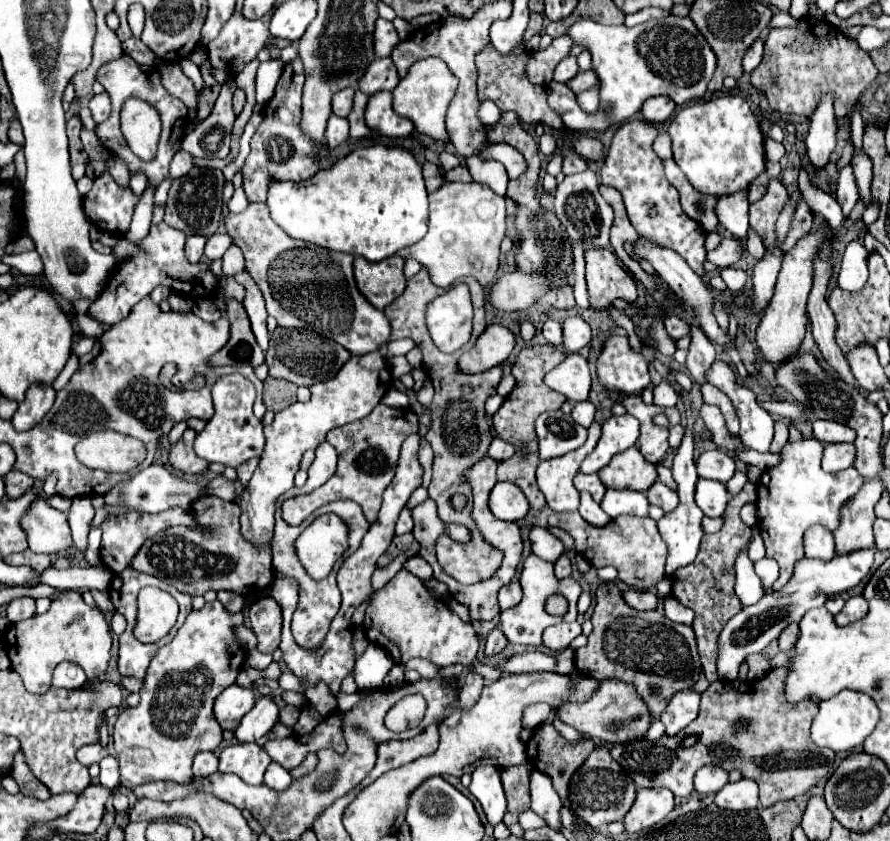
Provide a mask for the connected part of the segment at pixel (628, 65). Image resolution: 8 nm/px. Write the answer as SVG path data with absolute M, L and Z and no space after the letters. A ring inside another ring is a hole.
M668 15L668 17L662 17L662 19L650 19L650 21L646 21L642 25L636 25L636 27L626 27L626 25L604 27L604 25L598 25L594 21L580 21L580 23L574 23L568 29L568 35L574 39L574 43L588 45L588 49L592 53L592 69L596 71L596 75L602 81L600 107L598 107L596 113L592 114L581 111L576 103L575 94L566 84L555 81L549 84L548 104L560 115L567 128L576 131L606 131L612 125L622 123L622 121L630 119L634 113L638 113L642 109L642 103L648 97L666 95L666 97L672 97L676 101L676 105L684 105L688 101L696 101L696 99L700 99L706 93L706 85L712 79L712 73L716 69L714 67L716 65L716 57L714 57L712 49L708 47L706 39L696 29L696 25L692 23L690 17Z

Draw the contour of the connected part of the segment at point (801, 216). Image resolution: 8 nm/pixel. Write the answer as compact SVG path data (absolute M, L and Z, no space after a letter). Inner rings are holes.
M800 199L800 201L796 203L792 229L790 229L790 233L788 233L782 249L784 249L784 251L790 251L790 249L796 245L796 241L798 241L800 237L804 237L804 235L812 229L812 221L814 221L814 213L810 211L808 203L806 203L804 199Z

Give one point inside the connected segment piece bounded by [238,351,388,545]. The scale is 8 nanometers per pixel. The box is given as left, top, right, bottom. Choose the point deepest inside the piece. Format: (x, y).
(357, 389)

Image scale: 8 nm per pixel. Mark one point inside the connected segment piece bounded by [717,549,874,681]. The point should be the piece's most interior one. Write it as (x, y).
(814, 581)

